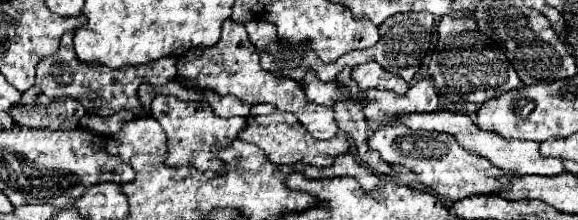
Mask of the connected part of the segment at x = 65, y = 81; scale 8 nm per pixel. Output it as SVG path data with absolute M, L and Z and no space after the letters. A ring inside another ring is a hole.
M66 32L62 36L62 46L58 48L58 54L54 58L42 58L38 62L36 70L36 84L42 88L42 92L48 98L74 98L78 100L88 114L98 114L98 116L112 116L122 108L128 110L138 110L138 86L148 82L148 84L166 84L174 80L176 76L176 58L160 58L154 60L146 66L126 66L120 70L112 70L106 66L90 66L82 64L72 48L72 36L74 32Z

